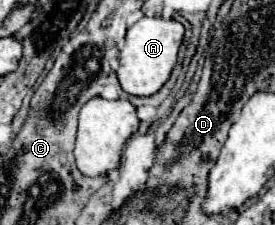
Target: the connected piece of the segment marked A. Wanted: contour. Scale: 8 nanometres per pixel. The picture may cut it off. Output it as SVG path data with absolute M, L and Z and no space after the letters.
M143 16L135 22L125 36L125 46L119 52L117 78L121 88L133 96L153 96L169 78L173 66L177 64L177 52L183 40L183 24L175 20L165 20L161 16Z

